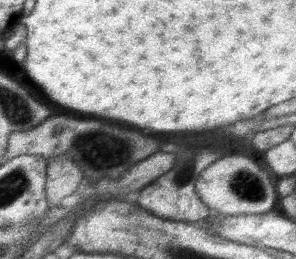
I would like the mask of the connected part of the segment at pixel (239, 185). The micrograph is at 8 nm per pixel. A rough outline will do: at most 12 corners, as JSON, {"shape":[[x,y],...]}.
{"shape":[[231,152],[195,191],[222,215],[279,212],[270,174]]}

